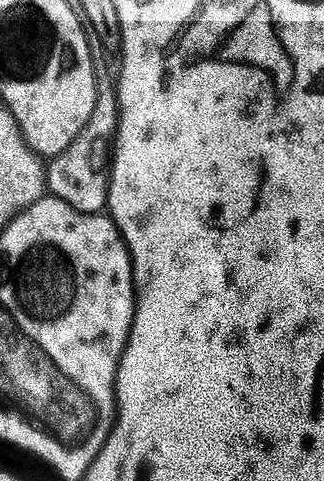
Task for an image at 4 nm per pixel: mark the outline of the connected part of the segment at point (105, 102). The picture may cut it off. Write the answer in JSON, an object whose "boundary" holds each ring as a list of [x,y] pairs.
{"boundary":[[[91,23],[85,25],[87,43],[93,52],[93,66],[97,72],[97,102],[95,112],[71,147],[63,155],[52,158],[47,165],[47,189],[58,201],[67,203],[74,213],[106,212],[109,203],[109,170],[111,154],[117,140],[117,124],[121,118],[121,108],[117,106],[117,86],[115,77],[109,74],[109,61],[105,58],[105,45],[101,33]]]}

